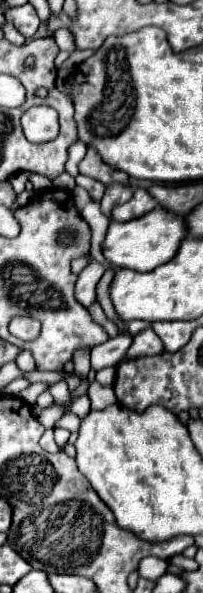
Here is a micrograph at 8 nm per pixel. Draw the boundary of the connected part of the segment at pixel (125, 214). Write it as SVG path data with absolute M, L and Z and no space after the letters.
M135 189L133 197L123 203L123 205L117 205L113 211L111 211L111 219L113 221L131 221L131 219L137 219L141 215L145 215L147 211L155 209L155 199L151 199L151 195L147 193L147 189Z

